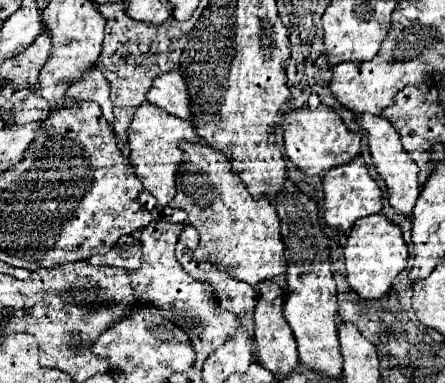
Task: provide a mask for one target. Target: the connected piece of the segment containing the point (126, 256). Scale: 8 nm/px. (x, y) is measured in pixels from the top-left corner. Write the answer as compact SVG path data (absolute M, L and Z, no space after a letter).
M125 235L111 247L111 251L105 255L93 255L89 261L93 265L113 265L135 271L141 265L141 255L141 241L133 235Z

